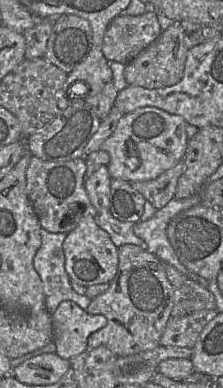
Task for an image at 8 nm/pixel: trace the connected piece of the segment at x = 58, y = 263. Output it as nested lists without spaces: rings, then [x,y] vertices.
[[[40,228],[41,246],[34,256],[33,265],[43,283],[45,306],[53,316],[59,304],[72,301],[87,311],[91,299],[76,293],[65,269],[63,242],[67,233],[51,233]]]

